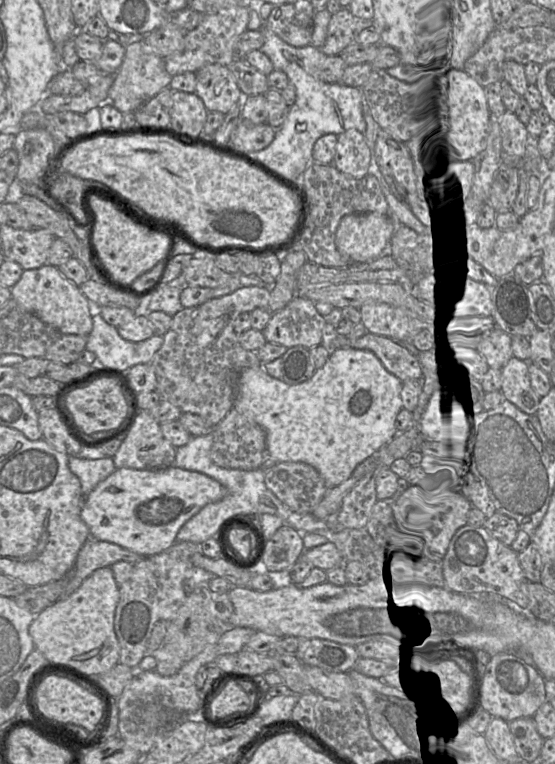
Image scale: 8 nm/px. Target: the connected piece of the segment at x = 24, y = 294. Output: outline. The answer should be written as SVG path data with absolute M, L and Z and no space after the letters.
M51 264L24 270L18 282L11 287L11 299L64 334L88 336L93 327L94 311L100 309L84 296L79 286L68 280L58 267Z

